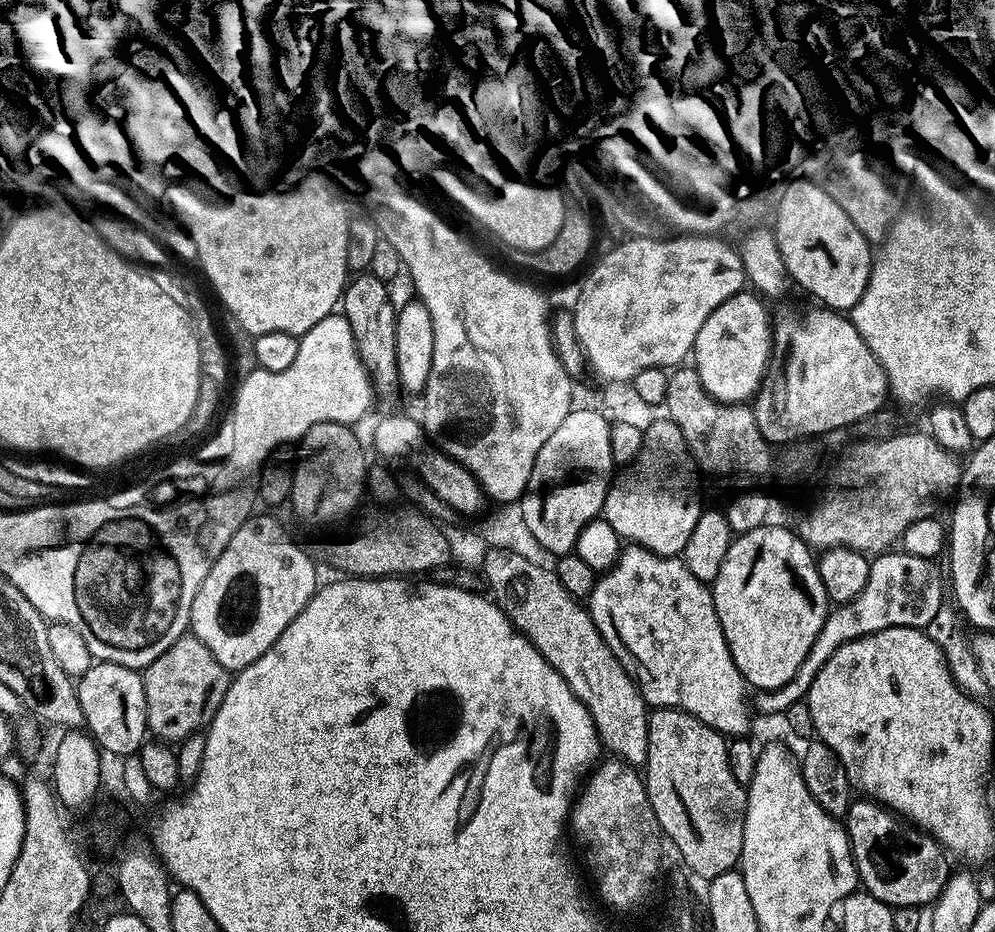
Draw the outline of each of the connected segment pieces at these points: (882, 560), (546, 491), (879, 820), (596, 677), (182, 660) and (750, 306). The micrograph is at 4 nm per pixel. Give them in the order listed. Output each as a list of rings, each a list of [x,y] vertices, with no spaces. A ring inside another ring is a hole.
[[[901,551],[881,553],[870,562],[870,578],[866,589],[849,603],[837,605],[828,613],[828,618],[819,631],[818,638],[811,647],[810,654],[798,674],[786,686],[773,692],[760,692],[755,697],[754,706],[764,714],[787,713],[787,710],[800,700],[804,700],[810,686],[822,666],[826,664],[836,650],[846,643],[878,633],[890,628],[919,628],[924,630],[945,603],[946,580],[942,578],[939,563],[936,560],[918,558]]]
[[[577,407],[550,434],[550,439],[538,450],[538,458],[534,462],[534,470],[530,474],[530,482],[523,496],[518,501],[519,519],[525,520],[531,533],[538,542],[550,550],[557,558],[569,555],[575,549],[579,535],[584,527],[603,513],[606,494],[613,483],[612,468],[612,424],[603,411],[595,412],[592,408]]]
[[[867,798],[853,799],[846,817],[846,831],[848,844],[852,848],[852,860],[856,863],[856,874],[863,891],[874,894],[878,902],[886,902],[893,910],[920,908],[936,903],[950,875],[949,857],[937,840],[919,830],[914,830],[911,823],[905,822],[895,812]]]
[[[487,549],[482,573],[491,599],[508,615],[510,623],[540,651],[542,658],[546,658],[546,662],[550,662],[550,666],[554,666],[554,670],[562,674],[566,686],[570,686],[570,690],[580,699],[582,706],[586,706],[596,723],[596,733],[600,736],[601,745],[607,751],[609,748],[613,757],[625,760],[630,765],[647,764],[649,705],[645,704],[640,688],[630,678],[622,662],[614,658],[614,650],[606,646],[606,638],[598,634],[598,626],[594,626],[587,607],[574,599],[566,590],[566,586],[562,586],[562,582],[558,582],[555,571],[534,566],[533,562],[528,562],[512,550]]]
[[[191,634],[179,636],[170,650],[162,650],[162,654],[158,654],[158,658],[143,669],[142,675],[148,732],[157,741],[172,746],[179,745],[190,734],[207,729],[233,682],[228,669],[218,662],[218,658],[214,658],[214,654],[210,654],[210,646]]]
[[[745,290],[737,296],[731,296],[706,322],[702,322],[702,330],[698,330],[698,338],[692,347],[691,359],[706,394],[710,394],[718,402],[723,404],[743,404],[751,401],[760,391],[760,385],[764,383],[765,375],[770,367],[770,361],[774,351],[772,343],[773,321],[768,320],[768,308],[765,301],[759,295]]]

